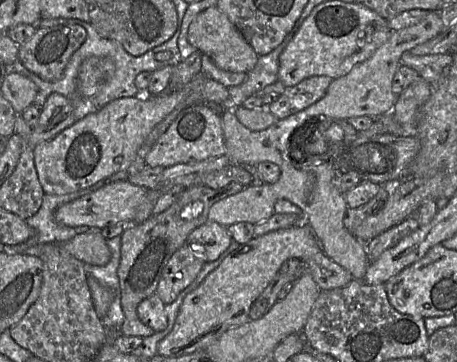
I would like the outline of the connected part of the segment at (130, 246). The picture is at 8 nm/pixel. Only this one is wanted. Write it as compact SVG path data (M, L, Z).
M237 182L212 189L205 185L193 185L182 189L173 204L158 215L150 216L138 224L126 224L121 235L121 258L117 274L121 289L121 306L124 322L120 334L125 336L148 337L155 333L138 317L137 307L145 298L156 292L162 272L175 251L187 243L190 233L208 222L209 209L216 202L241 192L245 187Z

